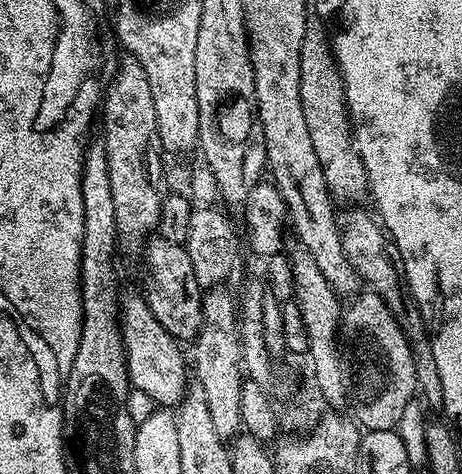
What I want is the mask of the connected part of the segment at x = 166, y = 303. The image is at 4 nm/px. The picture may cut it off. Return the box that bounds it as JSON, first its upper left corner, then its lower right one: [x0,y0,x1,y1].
[142,234,204,342]

